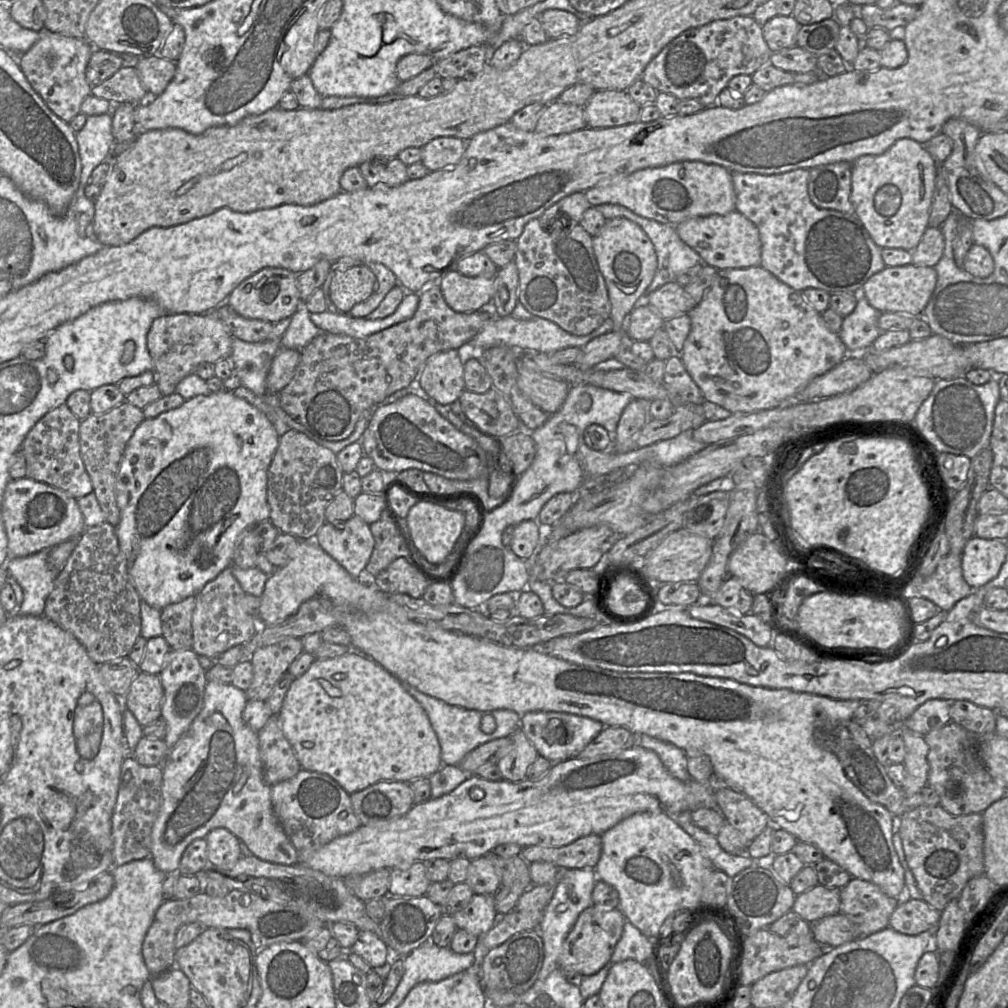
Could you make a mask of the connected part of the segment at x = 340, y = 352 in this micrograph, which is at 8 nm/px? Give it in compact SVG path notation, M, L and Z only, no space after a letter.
M439 281L416 293L419 294L418 307L414 315L403 322L362 338L324 331L315 336L300 351L300 360L291 381L278 393L282 409L320 438L329 441L344 440L354 431L362 415L371 414L375 407L386 402L389 395L417 379L429 357L466 345L491 317L482 310L454 311L444 300Z

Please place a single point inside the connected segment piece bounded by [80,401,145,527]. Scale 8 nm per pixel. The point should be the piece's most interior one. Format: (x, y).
(103, 437)

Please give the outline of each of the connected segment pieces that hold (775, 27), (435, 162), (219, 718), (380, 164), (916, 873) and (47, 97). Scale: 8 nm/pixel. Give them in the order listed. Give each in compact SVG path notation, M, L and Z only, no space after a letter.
M792 15L775 16L762 26L762 34L771 52L797 46L801 25Z
M457 137L434 138L421 148L420 162L431 172L454 166L463 156L466 143L466 140Z
M207 681L203 707L188 731L170 749L163 764L161 805L152 827L151 853L155 867L166 874L178 872L185 849L196 839L206 838L215 828L223 827L246 844L252 854L261 860L291 865L299 862L298 851L290 842L273 809L271 787L265 778L264 765L258 741L258 732L243 719L248 699L245 691L231 683Z
M397 157L373 158L358 166L367 187L376 184L397 186L409 180L407 166Z
M938 805L919 806L896 818L905 858L923 900L942 912L970 879L984 874L983 815L954 816Z
M45 28L39 40L23 55L18 64L33 90L43 99L48 108L61 120L68 123L81 113L82 101L91 94L85 72L94 46L86 38L77 39L52 33Z

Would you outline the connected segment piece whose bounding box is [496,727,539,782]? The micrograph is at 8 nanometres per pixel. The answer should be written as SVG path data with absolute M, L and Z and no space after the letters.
M520 727L511 734L511 739L513 741L512 750L496 765L502 780L519 782L526 779L527 770L539 754Z

